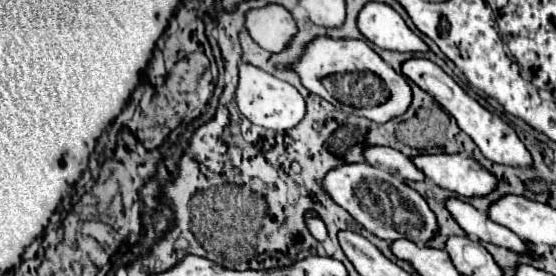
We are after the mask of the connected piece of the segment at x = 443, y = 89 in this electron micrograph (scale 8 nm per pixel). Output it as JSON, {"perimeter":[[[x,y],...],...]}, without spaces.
{"perimeter":[[[411,57],[401,63],[401,73],[409,77],[415,85],[419,85],[423,91],[427,91],[443,109],[447,109],[455,117],[457,125],[475,141],[475,145],[481,149],[481,153],[487,159],[491,159],[493,163],[501,163],[501,165],[521,165],[521,167],[531,165],[531,155],[525,149],[525,145],[519,141],[513,127],[509,127],[499,115],[487,111],[473,97],[469,97],[439,65],[435,65],[429,59]]]}

